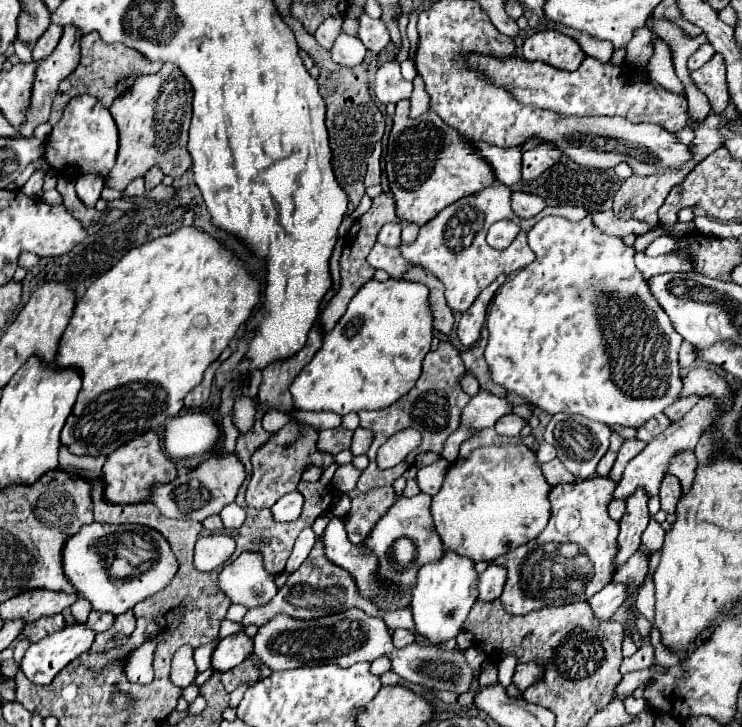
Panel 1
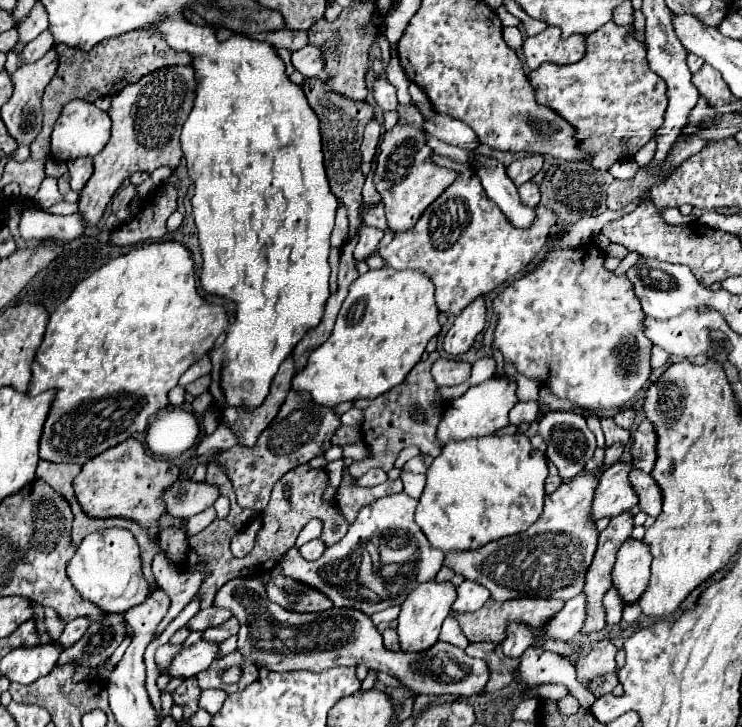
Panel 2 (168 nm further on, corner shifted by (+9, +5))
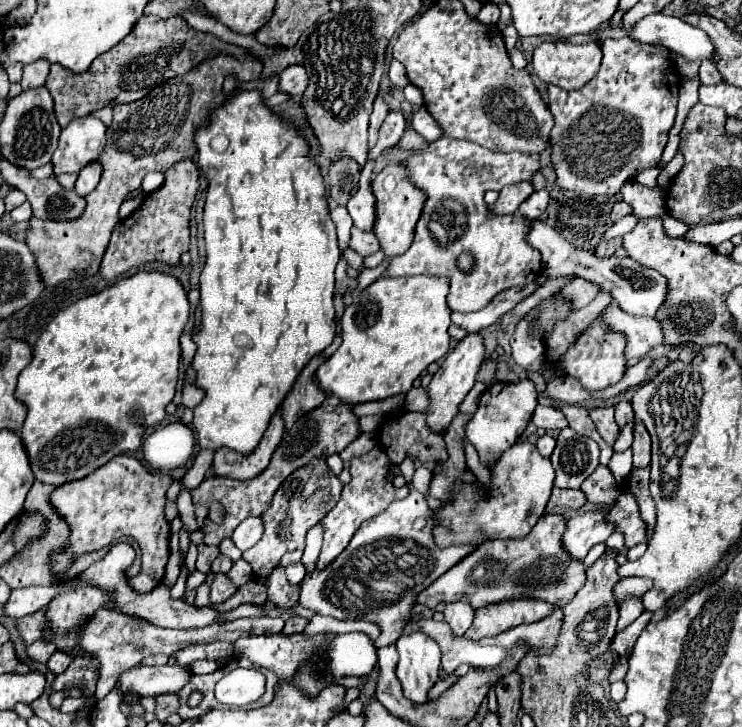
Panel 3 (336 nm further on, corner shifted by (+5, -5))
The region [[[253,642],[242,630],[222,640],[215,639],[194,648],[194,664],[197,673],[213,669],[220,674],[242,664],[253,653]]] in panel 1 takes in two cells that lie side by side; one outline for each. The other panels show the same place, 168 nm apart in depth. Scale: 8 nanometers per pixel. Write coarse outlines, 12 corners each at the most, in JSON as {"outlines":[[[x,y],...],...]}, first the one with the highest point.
{"outlines":[[[242,630],[218,641],[210,669],[242,664],[253,642]],[[220,639],[194,648],[197,673],[210,668],[210,659]]]}

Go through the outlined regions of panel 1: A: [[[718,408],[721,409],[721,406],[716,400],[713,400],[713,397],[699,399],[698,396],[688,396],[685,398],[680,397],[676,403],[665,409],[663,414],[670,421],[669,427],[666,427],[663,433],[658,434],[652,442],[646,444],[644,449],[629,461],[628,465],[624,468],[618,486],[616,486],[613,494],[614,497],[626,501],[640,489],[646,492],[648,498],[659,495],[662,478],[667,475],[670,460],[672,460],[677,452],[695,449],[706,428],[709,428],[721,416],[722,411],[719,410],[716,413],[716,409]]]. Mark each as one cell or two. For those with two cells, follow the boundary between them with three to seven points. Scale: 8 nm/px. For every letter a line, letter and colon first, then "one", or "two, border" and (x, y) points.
A: two, border (700, 399), (678, 420), (670, 424)

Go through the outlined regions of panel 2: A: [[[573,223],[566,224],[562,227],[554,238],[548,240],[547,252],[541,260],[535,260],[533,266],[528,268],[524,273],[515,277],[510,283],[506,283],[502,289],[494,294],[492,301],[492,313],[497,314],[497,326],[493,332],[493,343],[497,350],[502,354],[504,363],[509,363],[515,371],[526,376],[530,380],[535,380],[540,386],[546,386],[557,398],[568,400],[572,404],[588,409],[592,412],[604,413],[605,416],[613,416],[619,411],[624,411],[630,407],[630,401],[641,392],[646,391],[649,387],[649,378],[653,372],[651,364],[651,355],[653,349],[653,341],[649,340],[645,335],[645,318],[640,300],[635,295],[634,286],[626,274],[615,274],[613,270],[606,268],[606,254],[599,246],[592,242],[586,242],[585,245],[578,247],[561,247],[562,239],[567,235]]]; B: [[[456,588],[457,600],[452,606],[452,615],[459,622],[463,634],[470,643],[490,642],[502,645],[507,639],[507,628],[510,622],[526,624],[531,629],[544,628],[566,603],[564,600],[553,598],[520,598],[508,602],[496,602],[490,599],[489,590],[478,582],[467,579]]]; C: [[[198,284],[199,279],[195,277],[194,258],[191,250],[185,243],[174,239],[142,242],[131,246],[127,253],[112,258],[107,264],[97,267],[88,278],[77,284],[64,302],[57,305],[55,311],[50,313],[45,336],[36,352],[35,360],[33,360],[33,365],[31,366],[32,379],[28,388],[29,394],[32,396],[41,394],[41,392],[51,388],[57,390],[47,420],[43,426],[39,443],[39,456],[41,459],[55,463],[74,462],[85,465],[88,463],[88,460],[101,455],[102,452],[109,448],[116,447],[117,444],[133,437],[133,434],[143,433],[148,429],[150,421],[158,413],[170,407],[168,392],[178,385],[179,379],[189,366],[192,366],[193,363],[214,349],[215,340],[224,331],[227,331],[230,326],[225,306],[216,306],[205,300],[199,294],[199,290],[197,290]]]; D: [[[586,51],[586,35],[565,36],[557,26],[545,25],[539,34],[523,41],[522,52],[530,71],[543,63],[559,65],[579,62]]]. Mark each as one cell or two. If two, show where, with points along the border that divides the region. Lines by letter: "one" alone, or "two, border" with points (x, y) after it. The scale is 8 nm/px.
A: one
B: two, border (489, 599), (473, 611), (452, 611)
C: one
D: one

